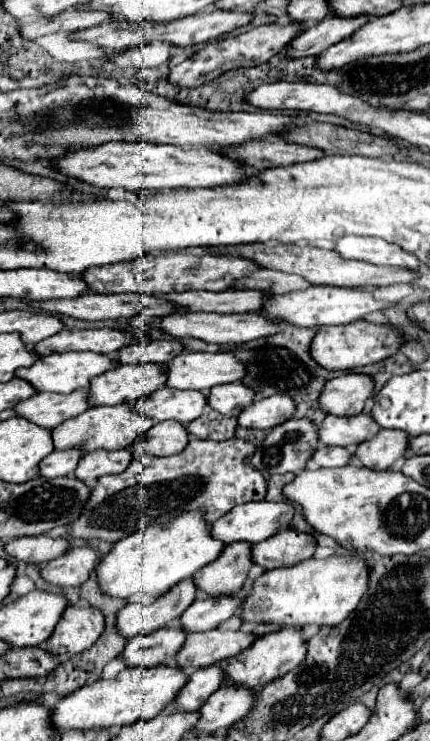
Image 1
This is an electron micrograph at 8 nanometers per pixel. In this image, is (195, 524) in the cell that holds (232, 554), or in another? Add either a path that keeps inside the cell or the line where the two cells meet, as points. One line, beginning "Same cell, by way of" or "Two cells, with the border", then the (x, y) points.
Two cells, with the border (193, 578), (201, 569), (205, 568), (205, 565), (216, 561), (221, 556), (226, 545)

